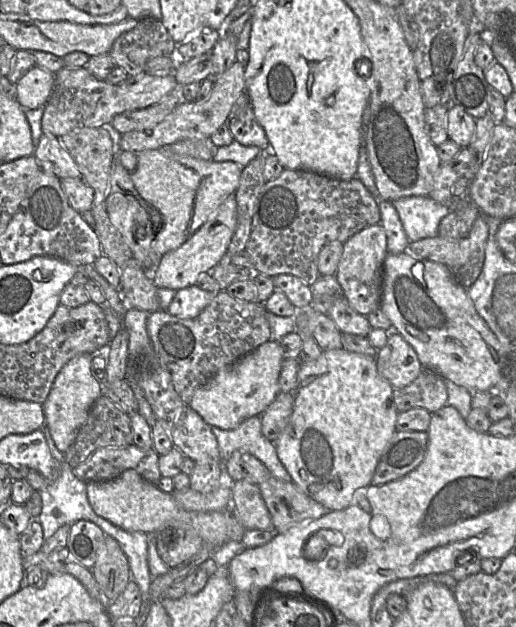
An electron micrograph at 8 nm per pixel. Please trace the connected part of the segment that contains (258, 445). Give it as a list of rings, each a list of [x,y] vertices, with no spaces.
[[[258,415],[246,419],[232,430],[211,427],[218,442],[221,461],[228,460],[235,450],[248,452],[258,458],[272,476],[285,482],[293,482],[291,475],[278,458],[275,443],[263,435],[261,428],[261,416]]]

